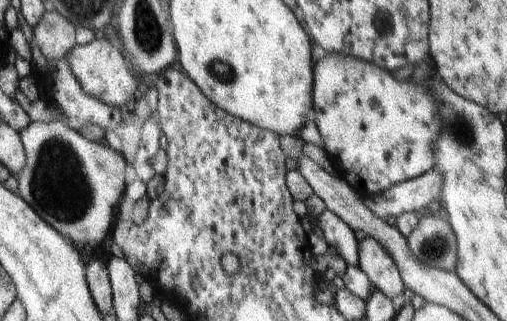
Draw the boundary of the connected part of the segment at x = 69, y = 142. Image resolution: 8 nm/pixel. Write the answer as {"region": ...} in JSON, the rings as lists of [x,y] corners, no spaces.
{"region":[[[61,121],[31,122],[20,133],[20,138],[27,157],[27,163],[16,175],[19,195],[53,229],[75,243],[99,243],[109,233],[115,223],[117,207],[125,194],[125,168],[127,162],[121,153],[101,142],[87,141],[74,129]]]}

